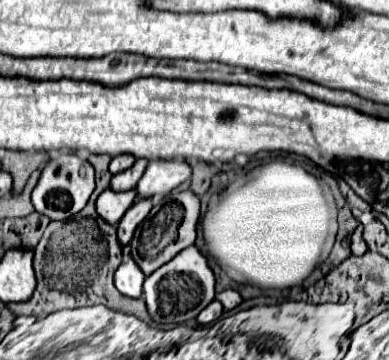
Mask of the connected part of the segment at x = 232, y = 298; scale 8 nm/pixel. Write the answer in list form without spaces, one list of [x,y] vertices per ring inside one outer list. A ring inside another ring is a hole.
[[[226,289],[226,291],[218,293],[218,295],[216,295],[216,299],[224,305],[224,309],[226,309],[226,311],[232,311],[234,307],[238,307],[238,305],[242,303],[240,293],[238,293],[238,291],[232,291],[232,289]]]

